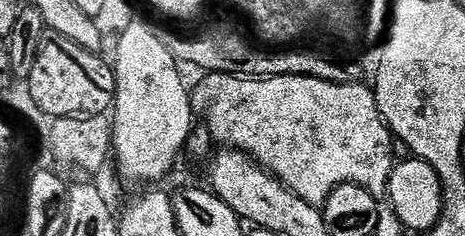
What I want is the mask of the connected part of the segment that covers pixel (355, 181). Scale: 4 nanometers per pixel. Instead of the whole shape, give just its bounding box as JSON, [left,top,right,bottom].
[190,73,413,207]

